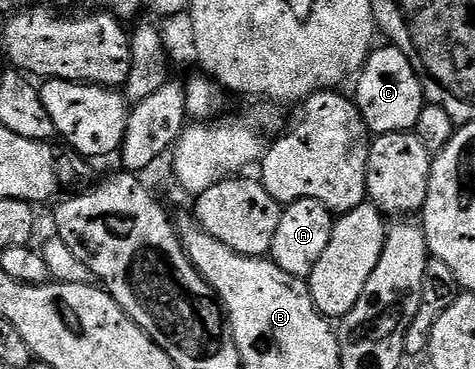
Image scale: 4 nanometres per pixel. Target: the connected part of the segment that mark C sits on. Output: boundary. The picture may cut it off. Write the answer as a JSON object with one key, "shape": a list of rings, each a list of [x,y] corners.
{"shape":[[[393,45],[371,50],[365,65],[356,76],[358,95],[356,102],[367,131],[375,136],[401,131],[413,132],[424,106],[422,86],[404,53]]]}

